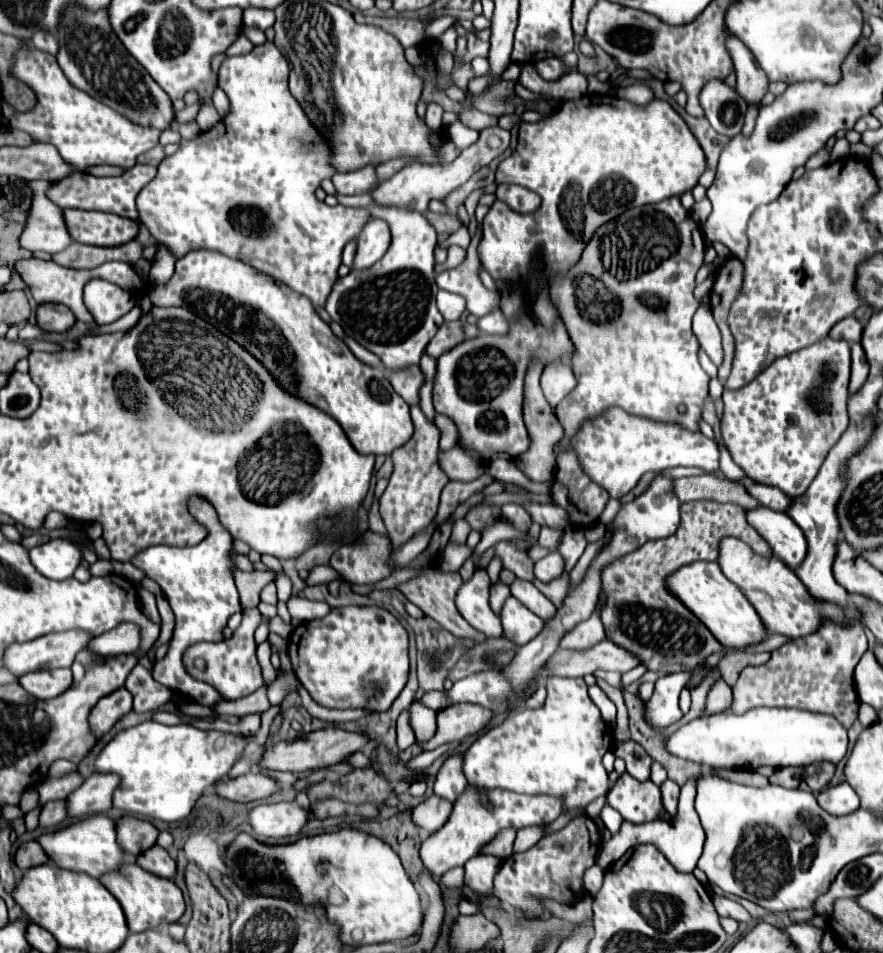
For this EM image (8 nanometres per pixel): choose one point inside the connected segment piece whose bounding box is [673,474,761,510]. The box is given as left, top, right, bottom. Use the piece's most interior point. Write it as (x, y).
(707, 487)

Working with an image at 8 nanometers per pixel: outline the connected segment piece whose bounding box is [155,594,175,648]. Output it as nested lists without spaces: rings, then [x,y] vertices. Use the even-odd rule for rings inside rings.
[[[163,594],[157,596],[157,608],[159,608],[159,614],[161,614],[161,634],[157,638],[157,644],[155,648],[163,646],[169,642],[169,638],[173,636],[173,628],[175,628],[175,616],[173,616],[173,610],[169,608],[167,600]]]

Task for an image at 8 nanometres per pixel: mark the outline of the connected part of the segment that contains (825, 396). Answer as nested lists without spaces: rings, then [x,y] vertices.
[[[825,338],[799,352],[777,358],[747,386],[739,390],[725,390],[721,434],[735,464],[741,466],[751,480],[775,486],[791,498],[805,494],[805,490],[817,476],[825,456],[837,444],[837,434],[843,434],[849,424],[847,422],[849,376],[851,376],[849,344],[845,340]]]

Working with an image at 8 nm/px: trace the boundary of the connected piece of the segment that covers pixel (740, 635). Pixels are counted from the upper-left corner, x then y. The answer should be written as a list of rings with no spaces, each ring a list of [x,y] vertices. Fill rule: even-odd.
[[[697,562],[687,564],[679,572],[673,572],[669,576],[669,590],[713,632],[713,636],[733,648],[745,648],[759,644],[767,638],[767,628],[763,620],[759,618],[753,604],[745,598],[745,594],[739,590],[737,584],[733,584],[725,574],[721,572],[717,562]]]

